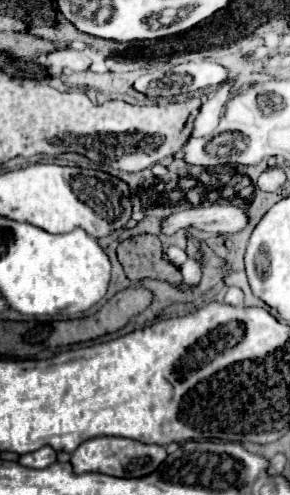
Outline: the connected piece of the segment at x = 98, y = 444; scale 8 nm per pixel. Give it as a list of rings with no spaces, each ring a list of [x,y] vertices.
[[[98,436],[82,442],[74,452],[70,464],[78,474],[84,472],[102,472],[120,478],[136,478],[154,470],[166,458],[166,450],[156,444],[142,444],[130,438],[116,438],[116,436]]]

